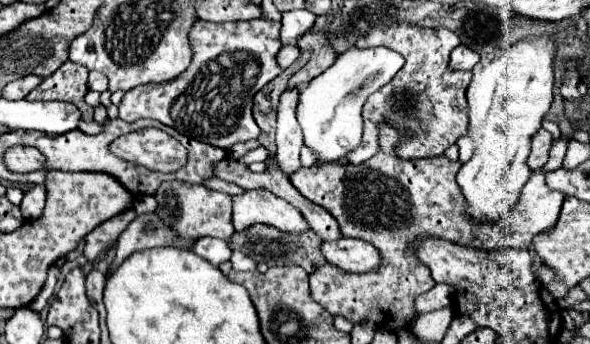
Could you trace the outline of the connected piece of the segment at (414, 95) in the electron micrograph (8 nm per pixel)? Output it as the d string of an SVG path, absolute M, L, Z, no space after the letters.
M409 25L373 29L367 37L357 39L359 49L383 45L401 53L405 57L405 65L387 85L369 95L367 103L363 105L363 143L359 149L347 155L351 165L359 165L379 153L379 121L389 121L389 125L403 133L401 141L395 145L395 155L407 161L443 155L447 147L467 133L465 89L471 83L472 72L449 71L449 53L459 43L459 37L449 29L435 31L415 29Z

